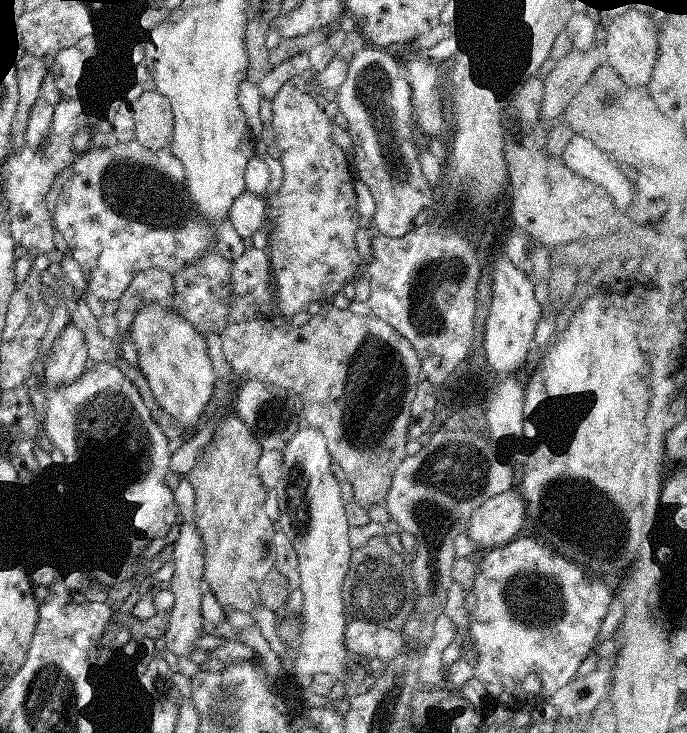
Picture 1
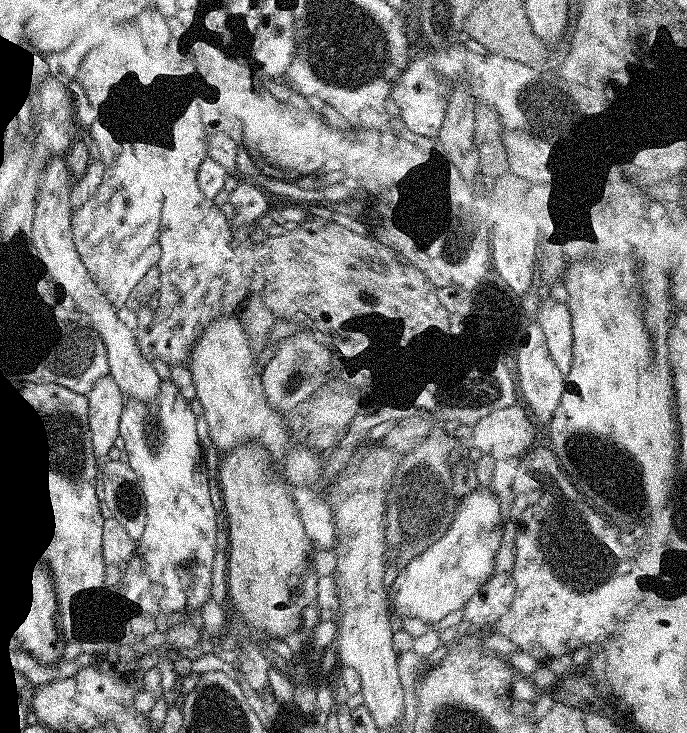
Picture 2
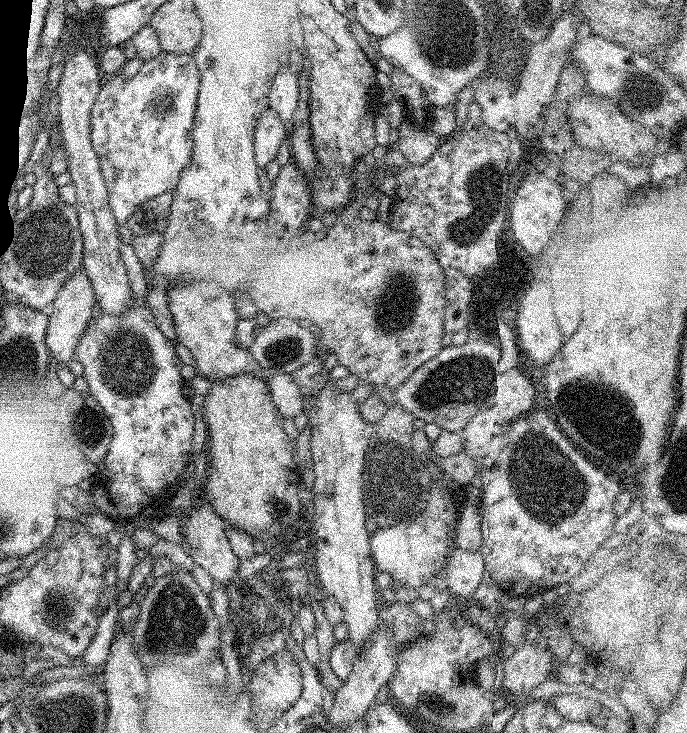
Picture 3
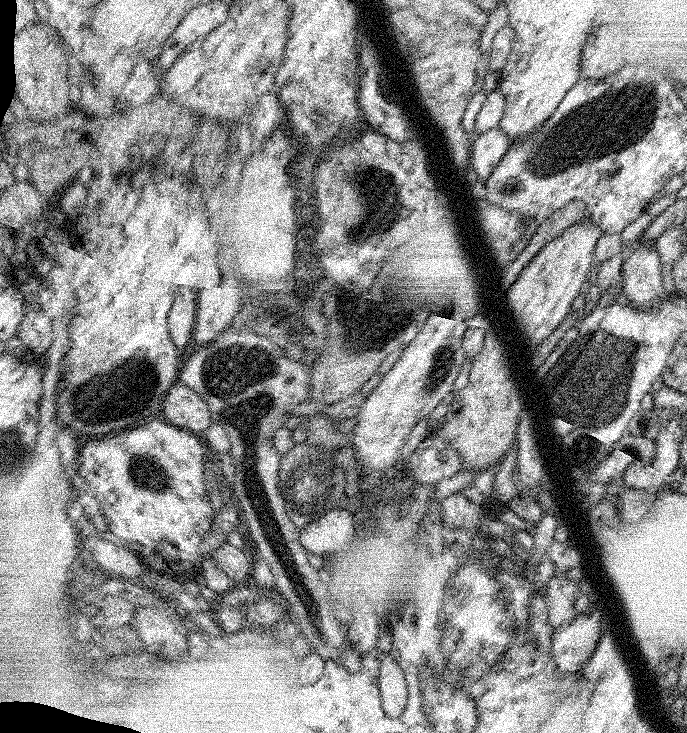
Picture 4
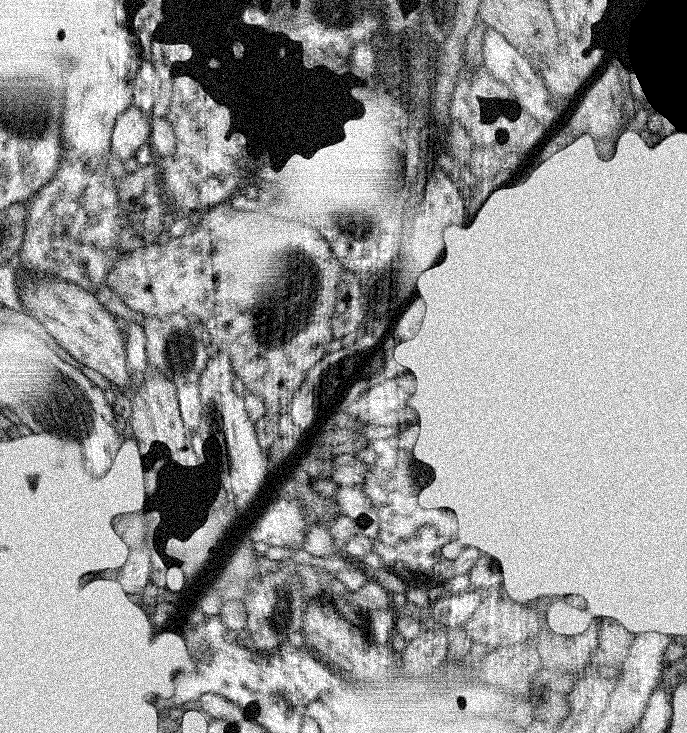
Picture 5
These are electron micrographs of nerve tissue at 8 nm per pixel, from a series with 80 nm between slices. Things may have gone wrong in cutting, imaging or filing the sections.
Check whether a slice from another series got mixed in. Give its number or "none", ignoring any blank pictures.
none

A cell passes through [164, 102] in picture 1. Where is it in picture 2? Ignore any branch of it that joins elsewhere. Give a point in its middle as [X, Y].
[105, 77]

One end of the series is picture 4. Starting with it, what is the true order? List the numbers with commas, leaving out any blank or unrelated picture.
4, 1, 5, 3, 2

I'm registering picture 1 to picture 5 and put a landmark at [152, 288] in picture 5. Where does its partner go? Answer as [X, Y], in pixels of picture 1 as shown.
[262, 360]

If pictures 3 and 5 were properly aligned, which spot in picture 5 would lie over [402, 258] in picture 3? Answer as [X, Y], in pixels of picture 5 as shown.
[293, 248]

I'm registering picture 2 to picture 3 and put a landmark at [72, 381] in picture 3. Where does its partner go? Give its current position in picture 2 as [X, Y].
[112, 452]

